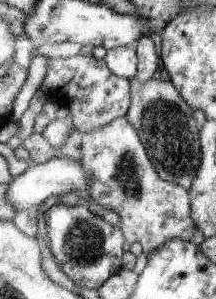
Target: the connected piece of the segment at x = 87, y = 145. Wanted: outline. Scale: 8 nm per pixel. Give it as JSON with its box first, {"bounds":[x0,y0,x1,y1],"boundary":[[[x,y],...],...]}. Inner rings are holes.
{"bounds":[22,116,198,255],"boundary":[[[126,116],[113,119],[107,126],[90,133],[73,129],[60,147],[52,147],[41,133],[33,133],[22,142],[23,148],[35,165],[53,157],[69,157],[81,163],[89,179],[87,193],[95,203],[117,212],[125,240],[129,244],[139,242],[145,255],[154,253],[168,240],[190,240],[198,228],[191,218],[188,190],[164,181],[157,174],[137,131]]]}

